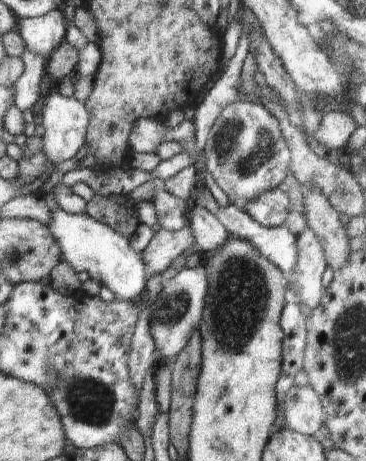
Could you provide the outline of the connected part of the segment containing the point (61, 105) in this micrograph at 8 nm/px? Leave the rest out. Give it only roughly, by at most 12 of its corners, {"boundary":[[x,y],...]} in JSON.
{"boundary":[[51,93],[39,123],[53,165],[86,143],[83,102]]}

